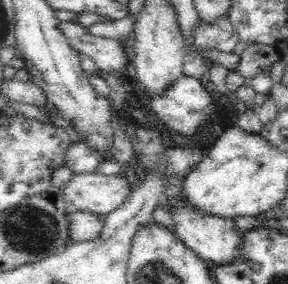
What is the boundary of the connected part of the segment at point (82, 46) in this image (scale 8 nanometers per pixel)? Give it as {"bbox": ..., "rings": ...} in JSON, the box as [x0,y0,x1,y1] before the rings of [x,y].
{"bbox":[60,21,131,73],"rings":[[[77,21],[60,22],[60,30],[76,50],[94,60],[97,69],[114,73],[131,62],[129,48],[120,40],[90,35]]]}

